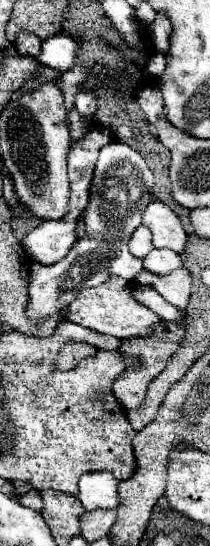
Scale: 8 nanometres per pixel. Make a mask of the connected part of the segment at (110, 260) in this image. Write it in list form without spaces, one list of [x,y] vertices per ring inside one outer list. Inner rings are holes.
[[[118,141],[100,149],[92,179],[92,197],[88,207],[84,209],[84,223],[88,223],[88,235],[76,241],[68,255],[58,263],[32,263],[30,267],[26,317],[32,325],[40,325],[50,315],[58,315],[60,311],[64,311],[84,287],[100,285],[112,275],[136,279],[136,275],[142,271],[142,259],[130,255],[128,237],[142,223],[144,207],[154,199],[152,187],[152,171],[148,169],[138,151]]]

